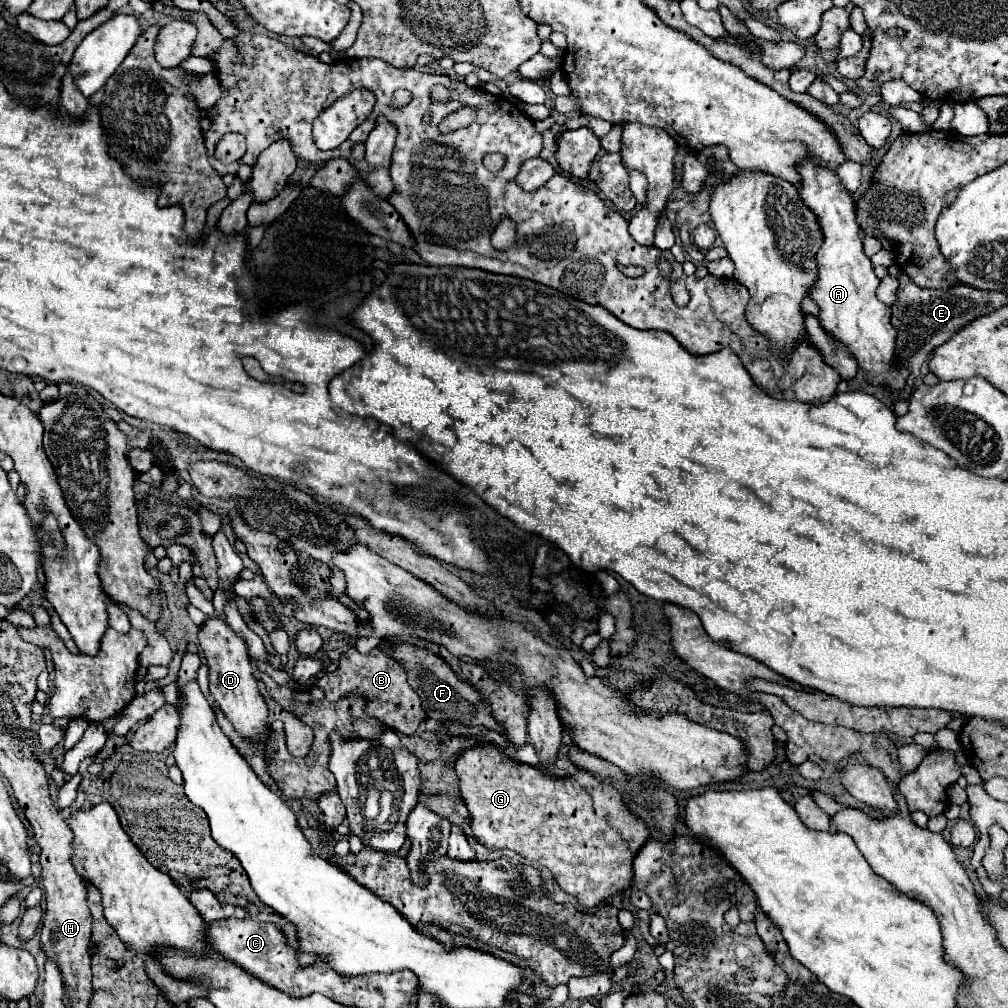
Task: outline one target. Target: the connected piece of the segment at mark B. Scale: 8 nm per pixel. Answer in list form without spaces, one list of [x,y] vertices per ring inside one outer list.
[[[348,646],[348,650],[342,654],[338,668],[330,676],[322,676],[318,680],[318,686],[324,690],[328,700],[336,700],[340,696],[346,696],[348,692],[364,694],[368,698],[368,714],[406,736],[414,734],[418,726],[426,720],[426,712],[420,704],[418,694],[408,686],[404,668],[396,662],[396,658],[384,654],[380,648],[374,648],[368,654],[360,654],[356,646]]]

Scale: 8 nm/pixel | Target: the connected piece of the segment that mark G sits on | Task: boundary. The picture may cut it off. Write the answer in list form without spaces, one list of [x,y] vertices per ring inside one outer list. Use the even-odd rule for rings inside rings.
[[[492,744],[462,752],[456,760],[456,772],[460,778],[462,800],[472,818],[474,836],[486,848],[510,848],[542,866],[548,866],[558,886],[576,896],[586,908],[594,908],[632,886],[632,860],[648,840],[650,828],[624,804],[622,794],[614,786],[598,780],[590,772],[578,772],[578,776],[568,778],[550,776],[530,764],[516,762]]]

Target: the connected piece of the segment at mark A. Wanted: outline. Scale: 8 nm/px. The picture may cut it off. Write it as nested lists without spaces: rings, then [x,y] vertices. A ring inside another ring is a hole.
[[[810,156],[798,164],[800,174],[800,198],[820,220],[822,244],[816,252],[818,280],[810,286],[810,298],[820,308],[822,326],[844,342],[856,356],[858,366],[868,374],[870,384],[894,386],[894,390],[904,388],[908,372],[894,370],[894,340],[896,330],[890,324],[890,308],[876,298],[876,288],[880,280],[874,274],[870,258],[862,252],[860,228],[856,224],[854,198],[842,186],[838,174],[830,166],[816,164]]]

